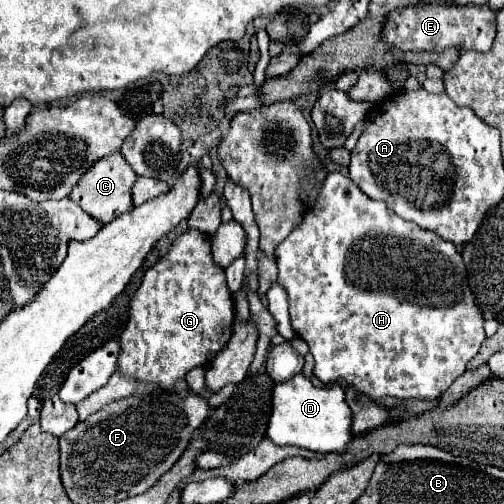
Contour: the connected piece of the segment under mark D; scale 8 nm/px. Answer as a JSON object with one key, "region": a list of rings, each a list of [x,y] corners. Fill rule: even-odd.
{"region":[[[302,373],[284,383],[276,383],[272,395],[272,415],[268,437],[274,445],[296,445],[314,453],[344,453],[352,441],[352,417],[344,389],[336,383],[332,389],[314,387]]]}

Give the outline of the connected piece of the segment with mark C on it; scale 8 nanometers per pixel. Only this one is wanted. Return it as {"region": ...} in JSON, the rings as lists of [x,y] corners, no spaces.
{"region":[[[116,151],[108,157],[102,157],[100,161],[96,161],[92,165],[92,169],[88,169],[80,181],[74,185],[70,199],[76,201],[86,213],[90,213],[94,219],[108,223],[112,219],[116,219],[118,215],[126,213],[132,209],[132,185],[136,181],[136,173],[132,173],[132,167],[124,161],[122,153]]]}

